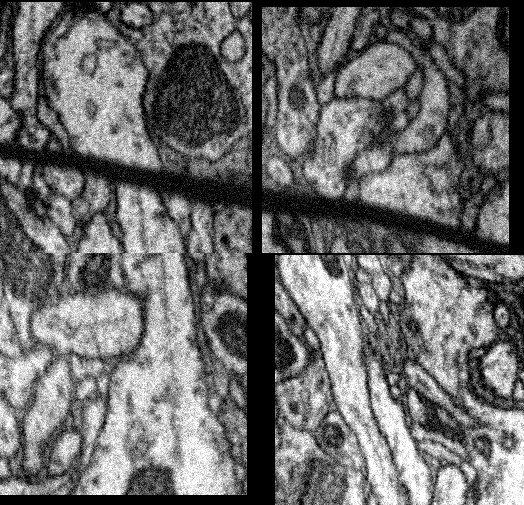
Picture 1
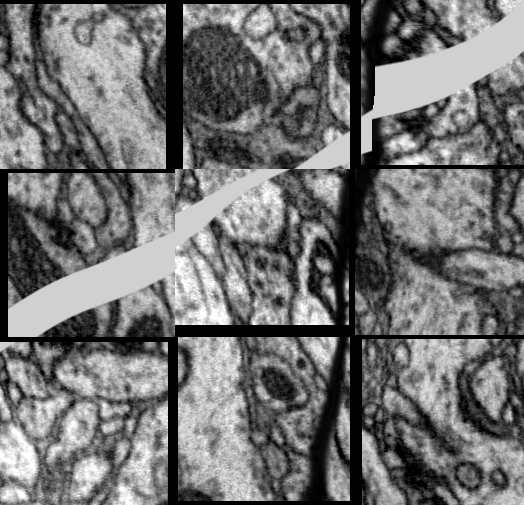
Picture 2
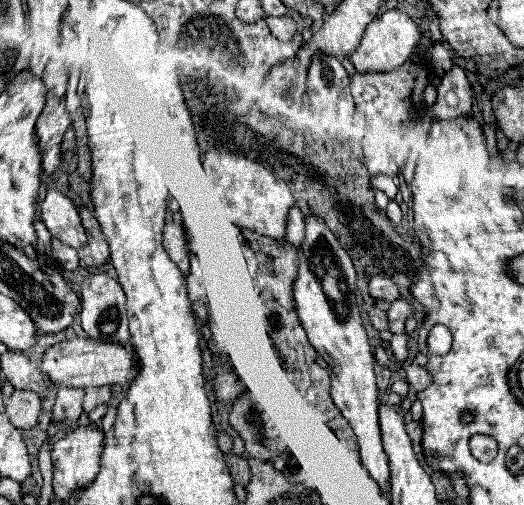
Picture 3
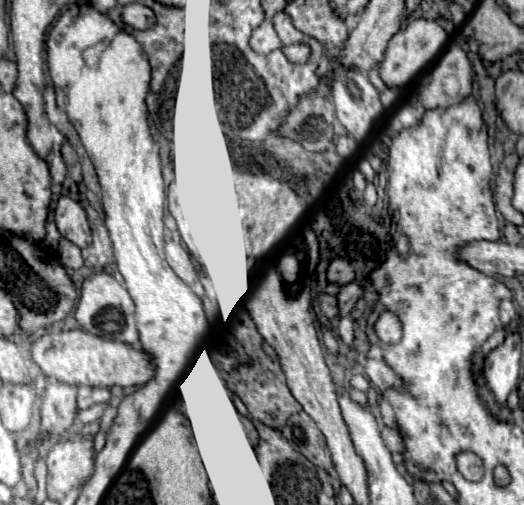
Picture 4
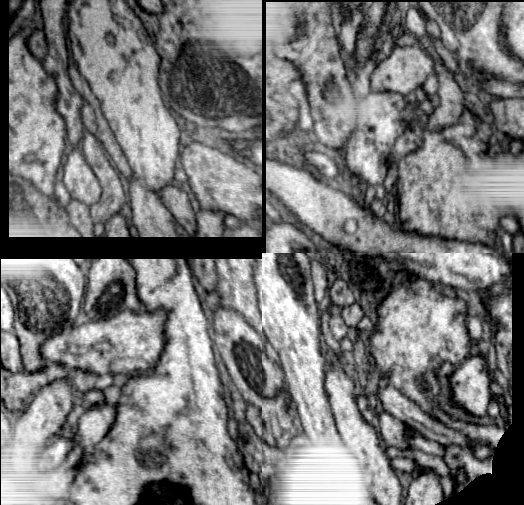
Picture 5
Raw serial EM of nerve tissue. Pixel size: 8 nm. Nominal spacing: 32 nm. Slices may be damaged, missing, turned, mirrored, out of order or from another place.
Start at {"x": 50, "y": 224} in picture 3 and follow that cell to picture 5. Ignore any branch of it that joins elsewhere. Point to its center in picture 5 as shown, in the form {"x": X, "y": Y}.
{"x": 81, "y": 181}

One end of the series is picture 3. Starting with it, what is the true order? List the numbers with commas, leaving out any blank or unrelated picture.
3, 4, 2, 1, 5

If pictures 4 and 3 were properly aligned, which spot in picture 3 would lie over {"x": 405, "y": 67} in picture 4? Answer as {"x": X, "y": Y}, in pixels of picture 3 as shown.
{"x": 378, "y": 53}

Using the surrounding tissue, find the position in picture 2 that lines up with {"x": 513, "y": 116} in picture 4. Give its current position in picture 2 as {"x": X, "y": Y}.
{"x": 523, "y": 140}

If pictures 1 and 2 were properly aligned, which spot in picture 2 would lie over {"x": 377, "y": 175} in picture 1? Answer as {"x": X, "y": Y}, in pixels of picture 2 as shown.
{"x": 408, "y": 154}

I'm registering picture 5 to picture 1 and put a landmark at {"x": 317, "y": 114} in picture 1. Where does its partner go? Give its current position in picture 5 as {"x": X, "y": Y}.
{"x": 356, "y": 111}

